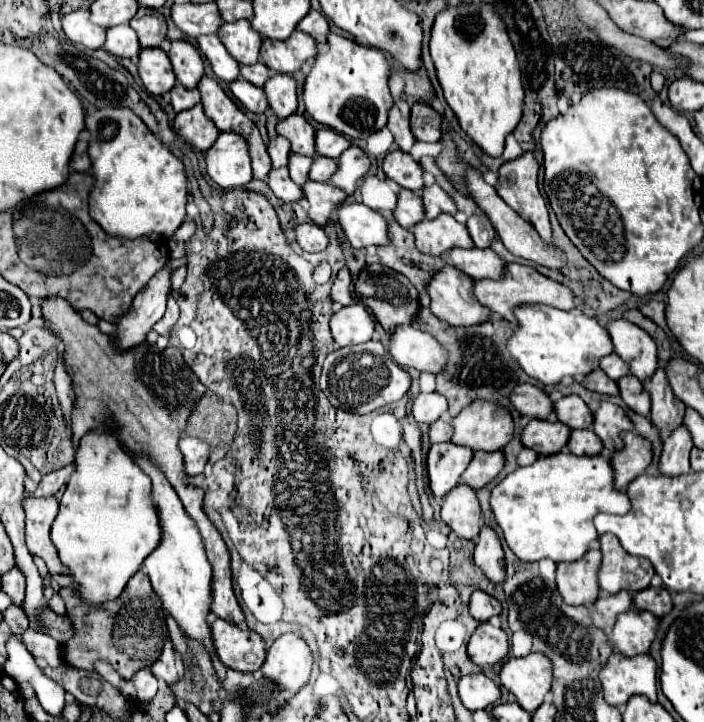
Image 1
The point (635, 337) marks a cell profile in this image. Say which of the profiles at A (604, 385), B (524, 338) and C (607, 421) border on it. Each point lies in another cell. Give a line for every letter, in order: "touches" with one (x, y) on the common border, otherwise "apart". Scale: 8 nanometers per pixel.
A: apart
B: touches (610, 338)
C: apart

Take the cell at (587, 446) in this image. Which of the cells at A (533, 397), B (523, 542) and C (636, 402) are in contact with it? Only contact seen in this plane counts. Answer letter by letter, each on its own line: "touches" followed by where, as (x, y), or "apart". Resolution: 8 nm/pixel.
A: apart
B: touches (582, 455)
C: apart

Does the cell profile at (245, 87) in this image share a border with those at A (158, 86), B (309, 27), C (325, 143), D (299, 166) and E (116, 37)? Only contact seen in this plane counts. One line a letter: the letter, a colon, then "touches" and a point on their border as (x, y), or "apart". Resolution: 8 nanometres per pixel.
A: apart
B: apart
C: apart
D: apart
E: apart

